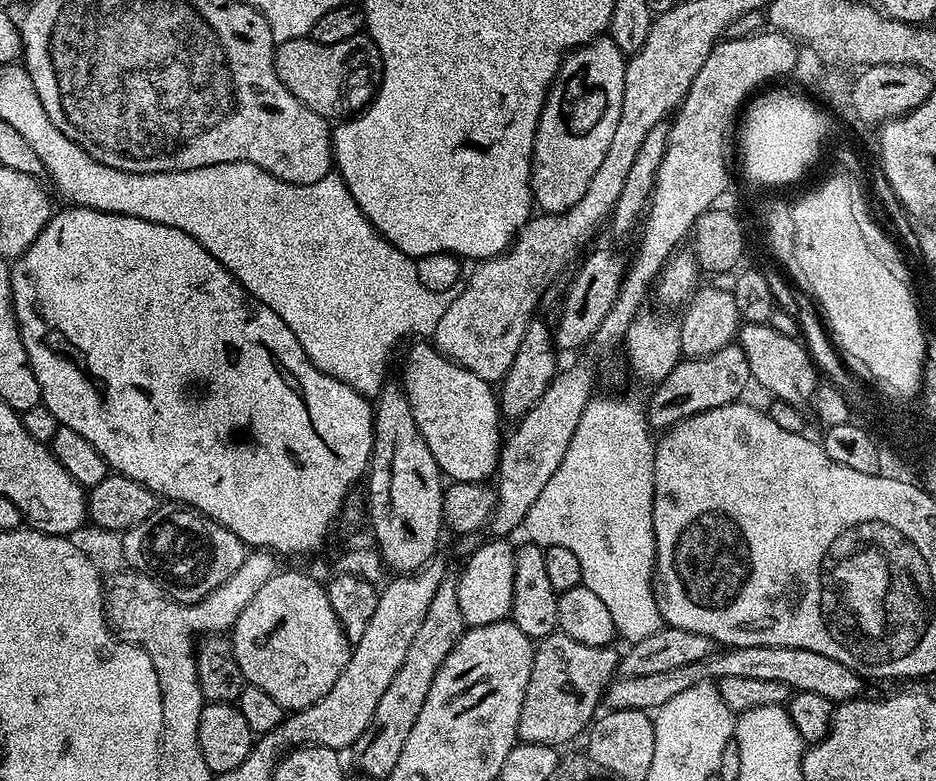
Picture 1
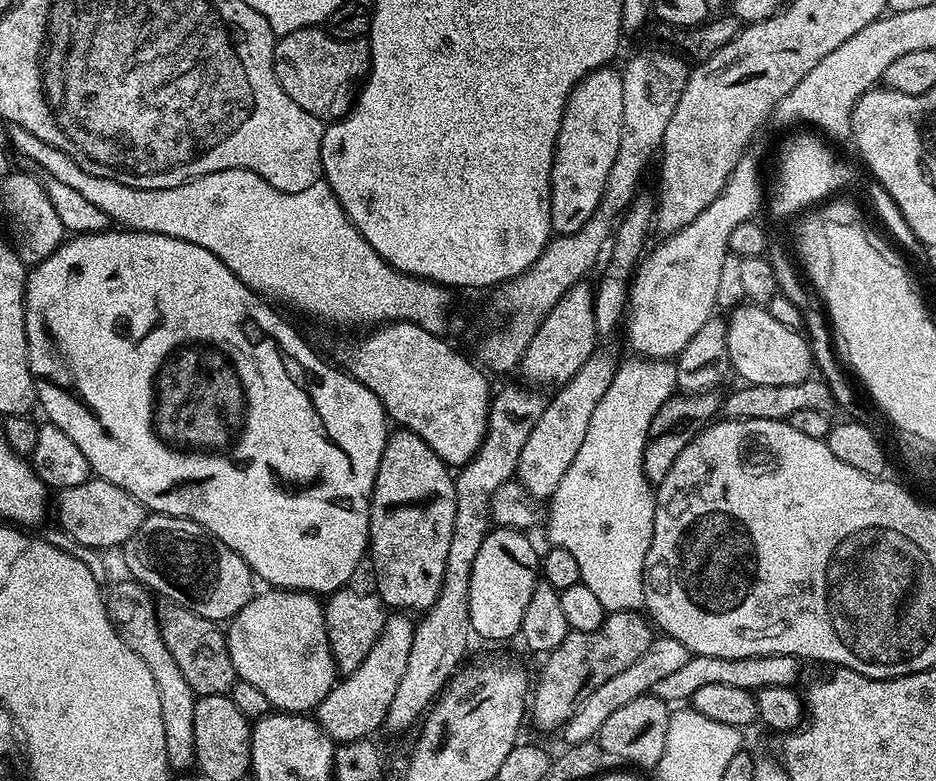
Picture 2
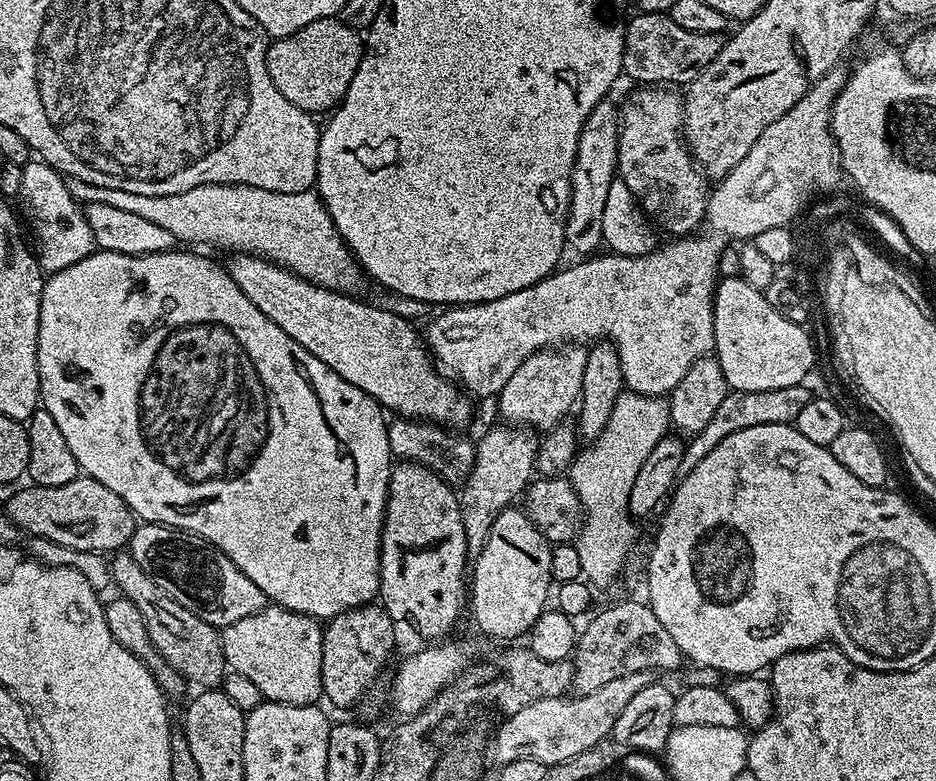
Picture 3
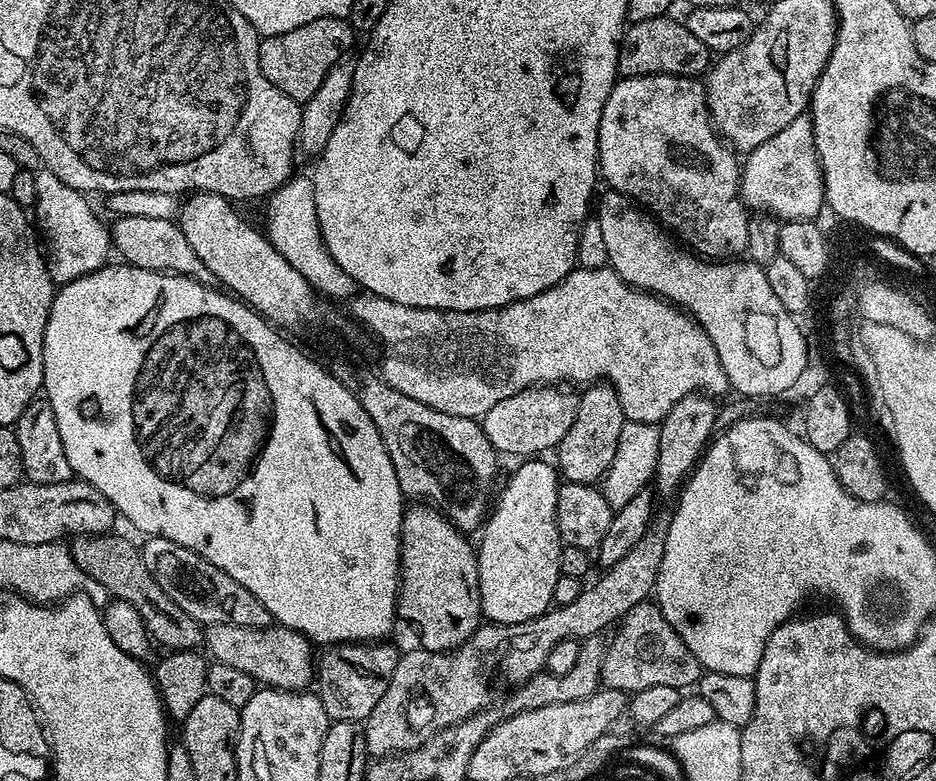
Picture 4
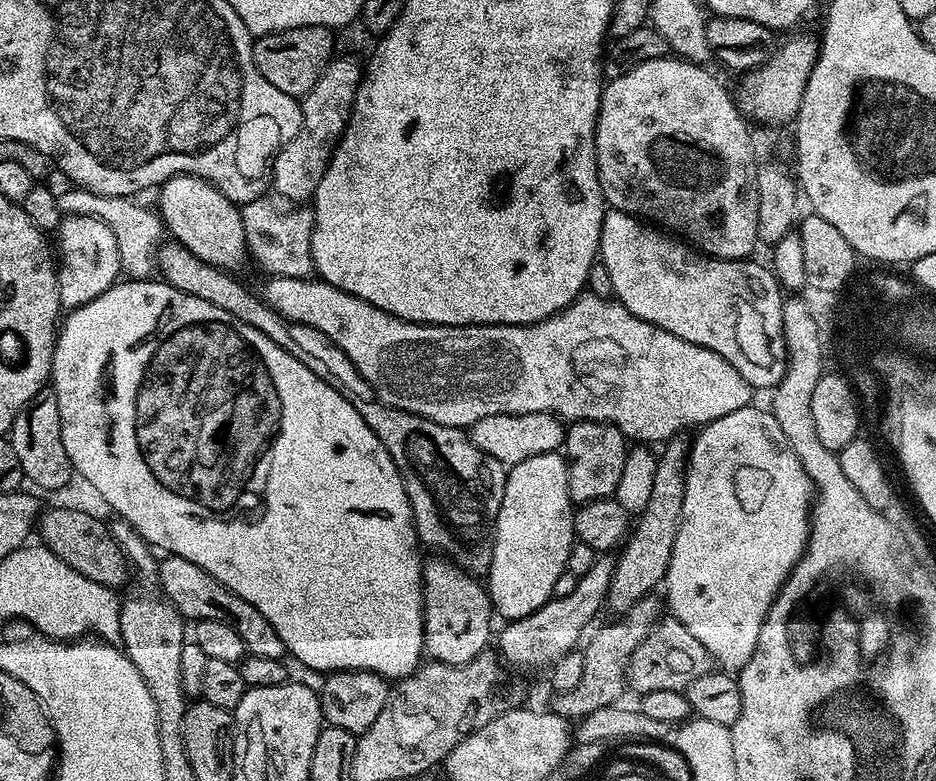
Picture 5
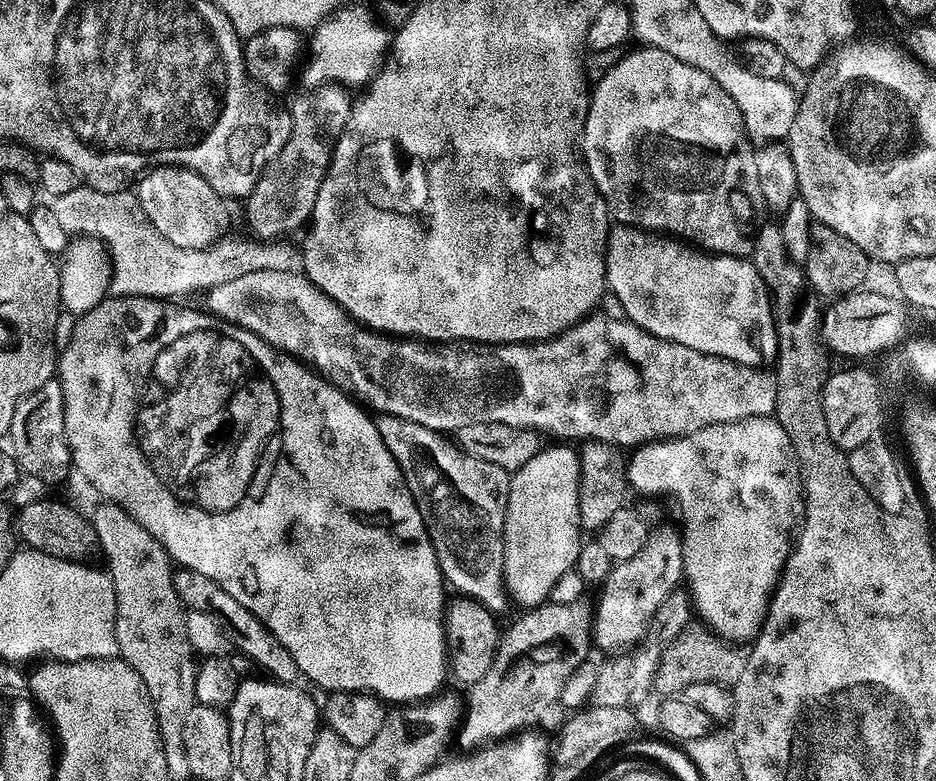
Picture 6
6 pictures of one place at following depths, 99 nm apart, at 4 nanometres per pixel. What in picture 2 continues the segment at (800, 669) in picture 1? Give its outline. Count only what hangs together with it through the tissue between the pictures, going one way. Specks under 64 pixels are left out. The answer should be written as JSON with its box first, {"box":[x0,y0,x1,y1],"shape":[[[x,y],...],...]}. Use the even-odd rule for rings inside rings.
{"box":[654,654,801,706],"shape":[[[770,654],[769,656],[751,656],[750,658],[710,658],[709,656],[689,655],[675,674],[661,678],[654,689],[655,696],[669,706],[691,701],[694,690],[707,684],[721,683],[725,686],[738,686],[749,690],[759,690],[766,686],[793,687],[800,676],[801,661],[795,656],[786,654]],[[679,700],[684,700],[680,701]],[[677,703],[677,704],[676,704]],[[676,704],[676,705],[675,705]]]}

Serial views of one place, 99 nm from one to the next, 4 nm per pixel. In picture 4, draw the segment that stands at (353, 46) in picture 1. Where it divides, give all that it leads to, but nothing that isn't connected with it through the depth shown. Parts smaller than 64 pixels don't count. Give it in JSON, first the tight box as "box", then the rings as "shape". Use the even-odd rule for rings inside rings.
{"box":[258,16,354,100],"shape":[[[331,16],[314,18],[314,22],[306,22],[306,26],[298,26],[298,30],[286,30],[286,34],[263,37],[258,46],[262,74],[291,100],[309,100],[314,90],[322,86],[322,78],[347,57],[344,55],[352,48],[352,36],[354,29],[347,19]]]}

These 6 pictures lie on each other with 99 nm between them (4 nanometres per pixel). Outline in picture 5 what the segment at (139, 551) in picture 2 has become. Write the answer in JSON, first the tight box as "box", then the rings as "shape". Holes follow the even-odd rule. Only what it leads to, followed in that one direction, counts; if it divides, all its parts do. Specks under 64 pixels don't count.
{"box":[158,555,286,660],"shape":[[[165,555],[158,564],[158,587],[166,599],[180,611],[181,616],[189,621],[226,622],[226,626],[230,626],[236,631],[238,638],[242,638],[245,649],[251,655],[253,652],[264,660],[285,659],[286,649],[274,626],[270,626],[270,622],[266,622],[266,618],[262,618],[262,614],[258,614],[258,610],[254,610],[254,606],[250,606],[246,598],[238,598],[238,594],[222,586],[222,582],[215,580],[210,574],[206,574],[202,566],[186,562],[186,558],[181,556]]]}

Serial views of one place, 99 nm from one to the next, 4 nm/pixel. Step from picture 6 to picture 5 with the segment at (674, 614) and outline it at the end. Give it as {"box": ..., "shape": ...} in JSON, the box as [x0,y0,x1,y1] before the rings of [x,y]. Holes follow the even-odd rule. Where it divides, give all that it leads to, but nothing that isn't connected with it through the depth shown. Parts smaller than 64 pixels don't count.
{"box":[551,595,662,722],"shape":[[[655,595],[643,596],[634,606],[628,608],[613,624],[600,628],[592,637],[589,635],[588,648],[584,657],[584,669],[578,686],[569,692],[553,695],[551,711],[558,716],[563,716],[569,721],[576,722],[581,718],[594,714],[594,710],[602,710],[606,706],[617,703],[620,695],[626,692],[626,673],[628,663],[638,650],[638,646],[646,639],[661,619],[662,604],[655,600]]]}

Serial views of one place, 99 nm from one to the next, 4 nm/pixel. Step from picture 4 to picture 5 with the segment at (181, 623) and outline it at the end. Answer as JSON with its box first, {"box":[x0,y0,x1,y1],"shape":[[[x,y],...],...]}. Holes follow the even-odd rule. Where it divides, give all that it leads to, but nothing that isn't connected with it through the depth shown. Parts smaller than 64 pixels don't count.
{"box":[38,507,130,590],"shape":[[[45,507],[38,517],[39,543],[48,548],[70,570],[78,570],[90,582],[98,582],[102,586],[113,590],[130,580],[128,560],[122,554],[118,542],[114,542],[107,523],[103,524],[96,516],[83,512],[80,508],[48,508]]]}

